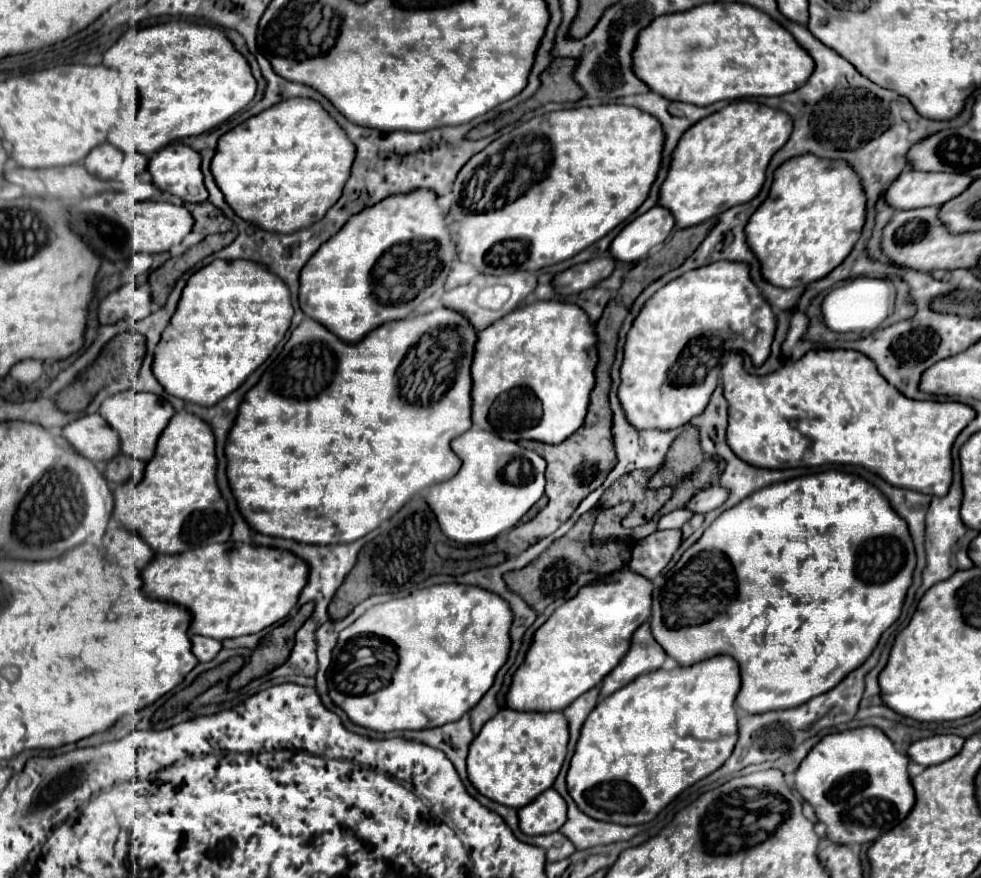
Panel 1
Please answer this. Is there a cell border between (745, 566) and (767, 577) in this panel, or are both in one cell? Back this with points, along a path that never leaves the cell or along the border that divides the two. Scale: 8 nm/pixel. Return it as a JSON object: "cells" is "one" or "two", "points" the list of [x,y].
{"cells":"one","points":[[755,576]]}

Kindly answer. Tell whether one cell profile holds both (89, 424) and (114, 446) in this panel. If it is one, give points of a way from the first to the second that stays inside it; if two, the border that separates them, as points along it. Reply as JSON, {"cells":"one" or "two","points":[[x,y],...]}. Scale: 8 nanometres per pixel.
{"cells":"one","points":[[102,435]]}

